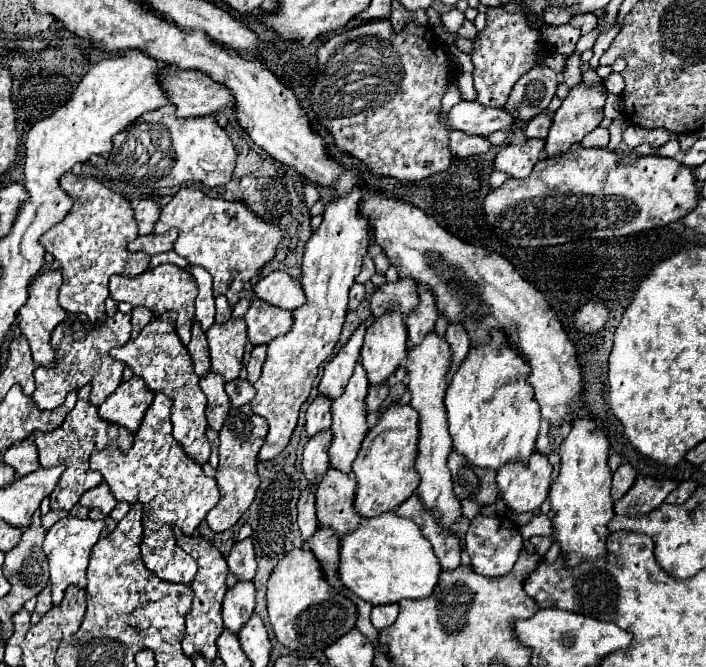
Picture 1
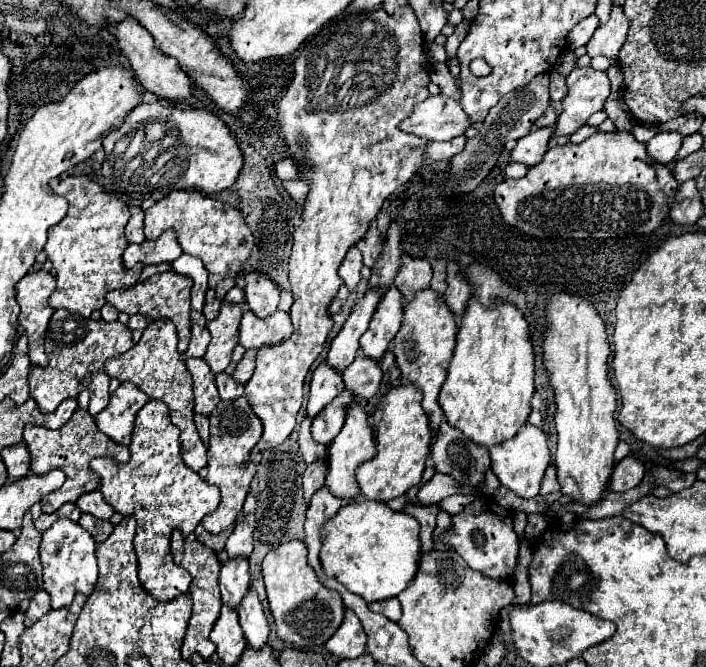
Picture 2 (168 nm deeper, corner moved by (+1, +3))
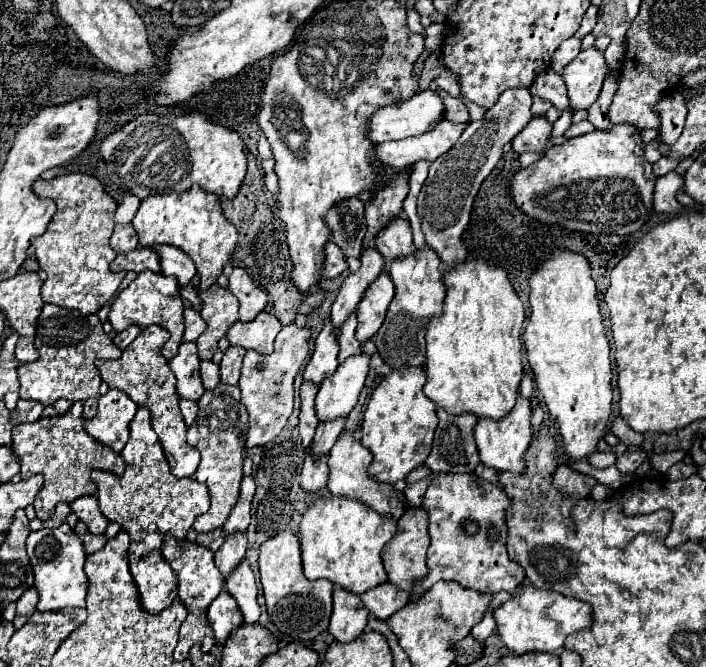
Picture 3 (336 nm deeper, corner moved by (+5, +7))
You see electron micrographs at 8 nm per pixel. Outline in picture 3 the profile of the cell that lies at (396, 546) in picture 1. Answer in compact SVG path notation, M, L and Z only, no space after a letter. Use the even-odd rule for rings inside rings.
M336 497L316 499L300 521L300 549L304 575L310 581L328 579L356 595L386 581L386 569L382 565L382 549L394 537L396 523L380 517L374 509L358 499Z

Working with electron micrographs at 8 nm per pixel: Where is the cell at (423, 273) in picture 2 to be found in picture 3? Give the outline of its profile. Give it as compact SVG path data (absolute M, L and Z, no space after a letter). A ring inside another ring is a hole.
M402 215L396 217L394 221L388 221L376 235L376 249L388 259L396 257L406 257L406 253L414 253L416 247L412 243L412 231L408 219Z

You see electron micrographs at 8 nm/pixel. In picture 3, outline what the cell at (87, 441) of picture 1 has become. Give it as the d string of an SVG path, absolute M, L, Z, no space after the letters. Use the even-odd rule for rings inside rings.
M74 403L72 409L60 417L48 417L34 423L22 423L12 429L12 449L20 461L20 475L22 479L30 479L32 475L44 475L44 487L34 501L34 509L38 519L46 521L52 517L54 507L58 501L72 503L76 497L94 495L96 485L90 479L94 469L102 469L114 475L124 473L124 461L118 453L110 447L100 445L84 431L82 419L82 403Z

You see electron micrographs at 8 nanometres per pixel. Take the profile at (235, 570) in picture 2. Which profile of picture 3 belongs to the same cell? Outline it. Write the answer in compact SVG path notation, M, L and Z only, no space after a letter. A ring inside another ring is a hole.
M234 533L234 537L226 535L222 547L214 553L216 567L224 577L232 573L232 569L244 559L246 553L246 535L244 533Z

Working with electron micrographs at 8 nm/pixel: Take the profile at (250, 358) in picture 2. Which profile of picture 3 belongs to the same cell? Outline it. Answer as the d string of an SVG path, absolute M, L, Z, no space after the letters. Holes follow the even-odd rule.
M228 347L224 351L224 357L220 361L220 379L226 385L236 385L240 377L240 367L242 367L242 357L244 357L242 347Z

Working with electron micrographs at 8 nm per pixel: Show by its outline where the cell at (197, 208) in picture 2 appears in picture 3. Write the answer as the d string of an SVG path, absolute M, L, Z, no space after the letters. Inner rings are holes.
M192 185L192 189L186 193L146 197L132 219L132 227L138 233L140 245L164 243L174 245L182 249L186 255L190 255L190 259L196 265L196 273L200 275L200 291L216 283L218 275L222 273L238 243L238 231L230 221L224 219L220 199L214 193L206 193L198 185Z

